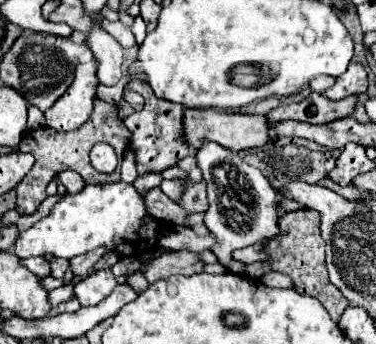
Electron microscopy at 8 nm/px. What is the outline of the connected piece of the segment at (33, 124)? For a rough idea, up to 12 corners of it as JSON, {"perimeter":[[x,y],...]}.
{"perimeter":[[28,108],[28,128],[44,126],[44,114],[38,108]]}

